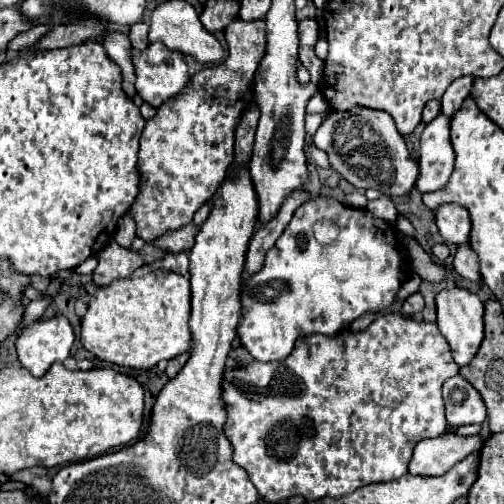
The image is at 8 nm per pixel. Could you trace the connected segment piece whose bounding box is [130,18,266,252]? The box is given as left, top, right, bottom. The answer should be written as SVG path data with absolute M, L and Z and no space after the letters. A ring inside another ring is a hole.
M236 18L226 26L224 34L228 38L228 58L220 66L204 68L190 78L178 96L158 108L158 114L146 122L140 136L138 174L142 184L130 208L138 226L136 236L144 242L154 242L162 236L154 246L168 252L192 248L198 228L188 222L226 178L228 166L234 160L234 128L242 114L242 102L252 102L250 84L266 46L266 24L262 20L244 22ZM202 136L214 136L214 140L194 140ZM180 228L182 232L174 232Z

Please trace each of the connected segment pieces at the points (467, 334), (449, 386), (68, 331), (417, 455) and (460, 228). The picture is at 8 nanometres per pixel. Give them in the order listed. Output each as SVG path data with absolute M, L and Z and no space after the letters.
M452 288L452 290L442 290L436 294L436 312L438 312L438 328L440 332L444 334L444 338L448 340L450 344L450 350L452 350L452 356L454 356L454 362L458 366L464 366L468 364L478 348L480 348L480 342L482 342L482 330L484 330L484 322L482 322L482 316L484 316L484 302L468 292L466 288Z
M460 376L448 378L444 382L444 406L450 426L482 424L486 420L484 400Z
M64 316L36 320L22 328L16 340L20 364L32 376L44 376L54 362L64 362L70 356L74 330Z
M442 434L434 440L422 440L416 444L412 460L408 464L408 474L412 476L442 476L456 462L468 454L482 448L480 436L456 436Z
M442 204L436 208L436 224L446 244L466 244L470 238L470 216L458 204Z

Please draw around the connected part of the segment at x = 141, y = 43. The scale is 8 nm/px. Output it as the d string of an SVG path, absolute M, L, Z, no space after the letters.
M136 22L134 26L130 26L128 38L130 38L132 48L146 48L146 44L148 44L148 24Z

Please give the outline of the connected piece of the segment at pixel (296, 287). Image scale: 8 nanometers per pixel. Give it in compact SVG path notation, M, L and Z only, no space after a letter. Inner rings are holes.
M318 196L302 208L298 208L282 232L282 236L288 240L280 246L280 258L288 258L290 264L278 264L278 242L272 250L264 256L264 266L250 276L242 288L240 288L240 302L242 302L242 320L238 326L238 340L240 344L252 354L254 360L260 362L278 362L284 360L292 348L298 336L308 334L326 334L332 336L340 332L346 324L354 322L358 316L362 316L368 310L382 310L390 306L396 298L398 288L406 280L406 266L404 266L404 254L400 250L400 244L396 240L394 228L388 226L382 220L376 220L370 216L368 210L362 208L350 208L342 202L326 196ZM318 218L330 218L338 226L338 238L322 246L312 236L312 226Z

